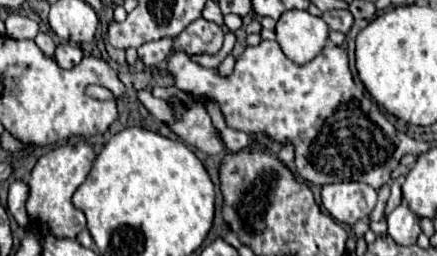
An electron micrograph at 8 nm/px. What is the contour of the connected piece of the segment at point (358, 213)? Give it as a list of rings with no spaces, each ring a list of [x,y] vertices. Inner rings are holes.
[[[331,183],[321,187],[321,203],[339,223],[353,225],[369,217],[377,201],[377,191],[365,183]]]

